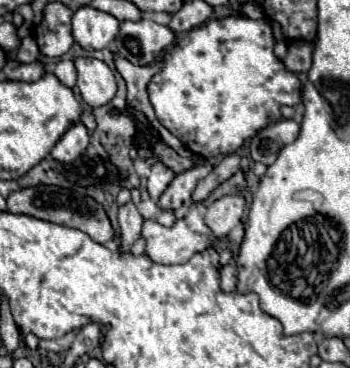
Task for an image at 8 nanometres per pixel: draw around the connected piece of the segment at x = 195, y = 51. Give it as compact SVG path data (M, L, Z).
M227 16L209 20L185 34L167 54L165 66L147 86L149 100L161 124L175 134L193 154L219 158L233 154L267 124L281 120L281 106L297 106L301 102L301 80L297 72L289 72L273 54L275 38L269 22L251 20L247 16Z

